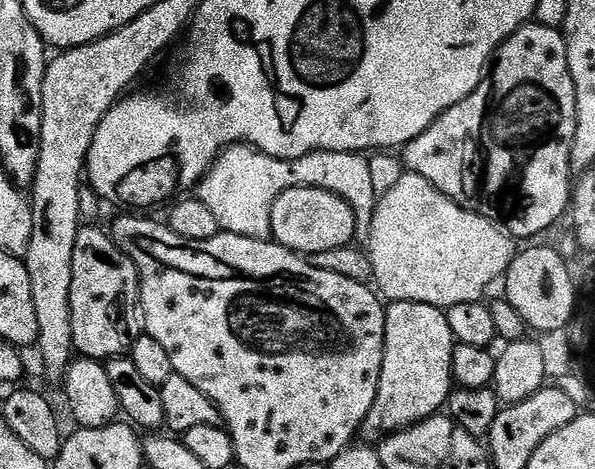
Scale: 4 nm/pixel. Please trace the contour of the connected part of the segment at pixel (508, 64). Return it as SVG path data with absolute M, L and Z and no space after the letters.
M534 20L527 23L527 25L517 28L517 32L513 32L513 36L509 36L499 45L498 50L495 51L495 57L490 63L489 69L486 71L483 83L477 87L475 91L469 96L465 96L465 100L461 100L461 104L453 104L453 108L446 110L435 123L429 128L425 128L425 132L421 132L421 136L417 136L413 141L407 143L406 146L402 147L401 150L401 161L402 165L406 167L408 171L417 176L421 176L425 180L429 180L429 184L433 184L433 188L440 190L446 198L453 200L458 206L464 206L467 210L473 211L475 214L479 214L482 218L487 218L490 222L495 222L499 226L502 226L512 238L516 240L522 240L522 238L531 238L527 240L535 240L538 234L546 232L550 226L555 226L559 222L559 217L568 213L569 207L573 201L573 167L571 165L571 149L575 143L575 133L577 132L577 92L575 91L575 85L573 84L573 76L569 72L569 56L567 55L567 40L563 36L562 29L554 30L548 26L543 26L541 23Z

